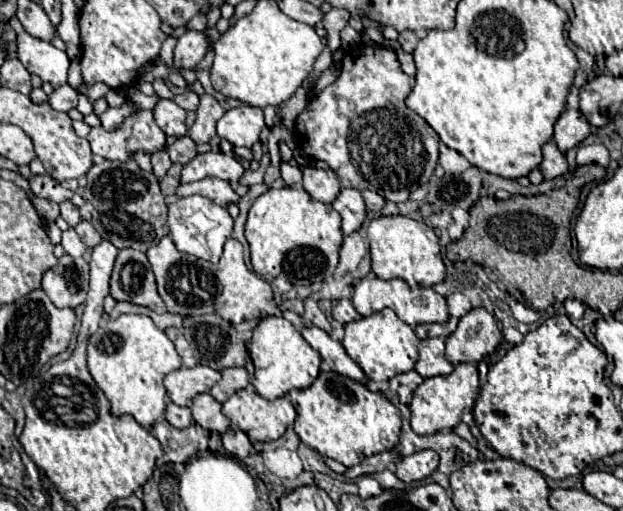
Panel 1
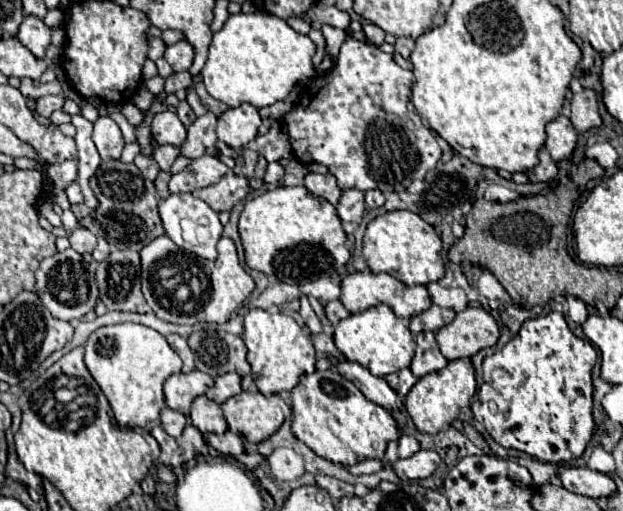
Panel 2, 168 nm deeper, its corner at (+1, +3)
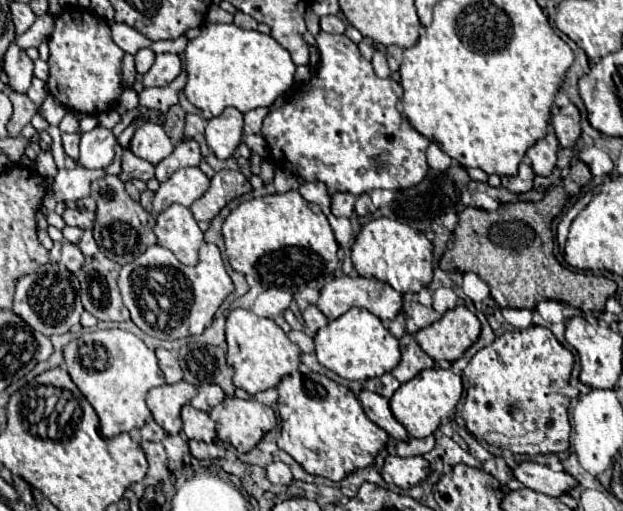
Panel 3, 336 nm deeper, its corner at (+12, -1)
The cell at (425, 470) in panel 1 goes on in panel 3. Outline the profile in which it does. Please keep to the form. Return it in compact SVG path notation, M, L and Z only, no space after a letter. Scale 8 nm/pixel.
M388 456L382 468L382 478L388 484L396 484L398 488L412 488L420 484L430 472L428 460L422 456L412 456L412 458L400 458L400 456Z

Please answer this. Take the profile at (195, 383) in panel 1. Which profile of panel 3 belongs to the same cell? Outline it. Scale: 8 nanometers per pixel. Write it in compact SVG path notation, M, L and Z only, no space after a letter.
M176 382L176 384L164 384L158 388L152 388L148 392L146 404L154 416L154 420L168 432L168 434L180 434L182 420L180 420L180 408L188 404L196 396L196 388L188 382Z

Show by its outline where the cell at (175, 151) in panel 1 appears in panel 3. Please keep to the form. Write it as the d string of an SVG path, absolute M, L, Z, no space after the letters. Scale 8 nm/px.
M124 150L122 154L122 172L118 174L118 178L122 182L128 182L132 178L140 178L144 182L148 182L150 178L154 178L154 166L138 156L134 156L130 150Z

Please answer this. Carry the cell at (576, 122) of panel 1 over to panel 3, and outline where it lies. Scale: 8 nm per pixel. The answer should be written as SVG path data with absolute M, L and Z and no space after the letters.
M550 132L546 138L538 140L532 148L528 148L526 156L530 160L530 166L536 176L550 176L556 166L556 154L558 154L558 140L556 134Z

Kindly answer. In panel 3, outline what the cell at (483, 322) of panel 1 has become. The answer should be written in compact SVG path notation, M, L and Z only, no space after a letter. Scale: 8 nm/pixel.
M456 306L448 310L440 320L418 330L414 334L420 348L432 360L458 360L480 336L478 318L466 308Z

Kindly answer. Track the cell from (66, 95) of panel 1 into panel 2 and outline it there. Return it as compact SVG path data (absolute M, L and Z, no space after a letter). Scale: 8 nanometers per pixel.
M49 94L49 96L43 96L43 98L37 100L37 112L49 118L55 110L61 110L63 104L65 104L65 98L63 98L63 96L53 96L53 94Z

